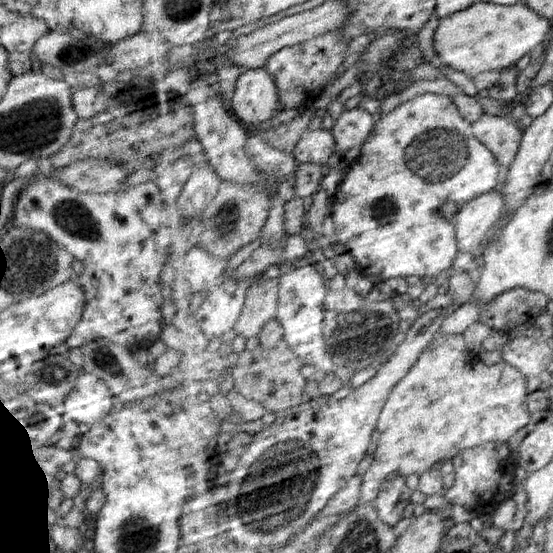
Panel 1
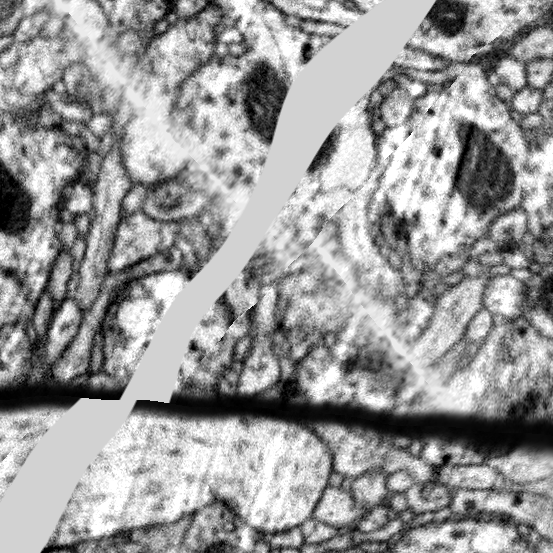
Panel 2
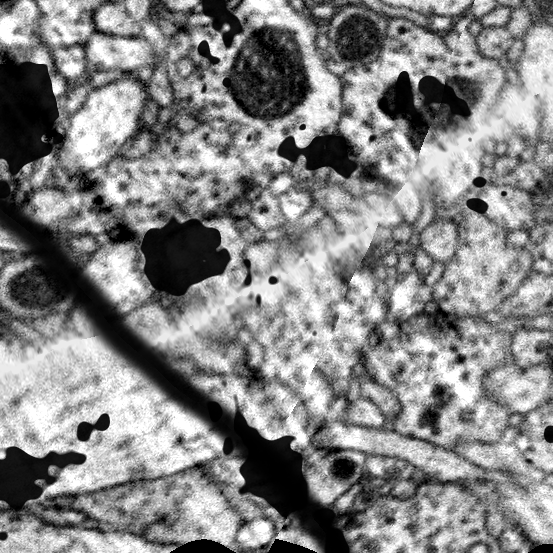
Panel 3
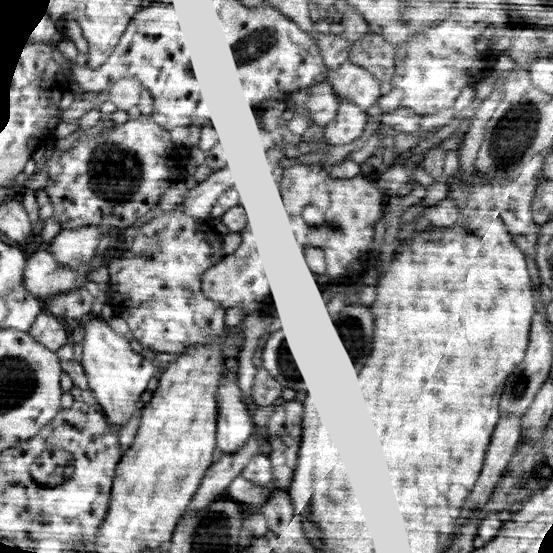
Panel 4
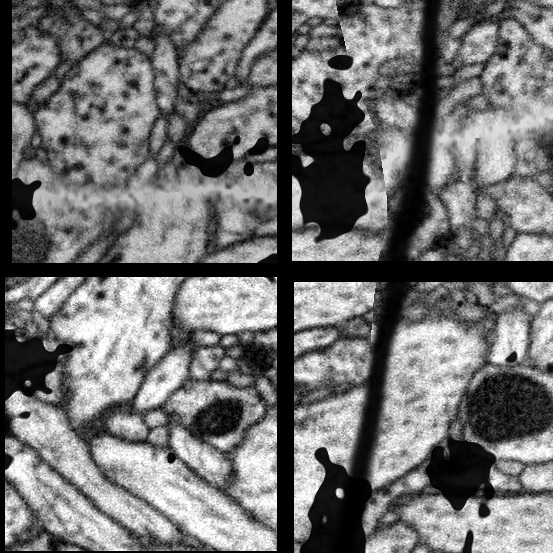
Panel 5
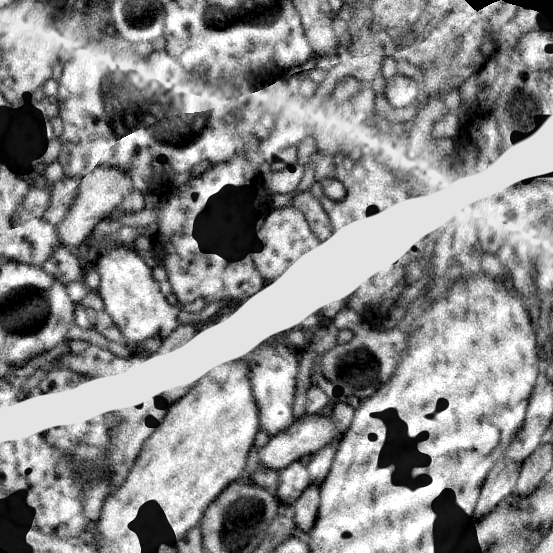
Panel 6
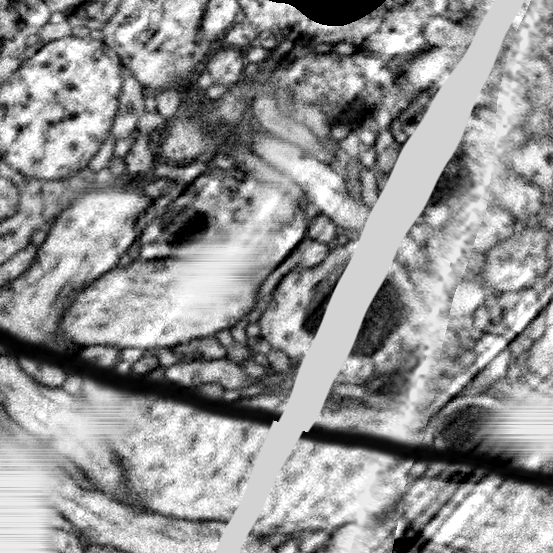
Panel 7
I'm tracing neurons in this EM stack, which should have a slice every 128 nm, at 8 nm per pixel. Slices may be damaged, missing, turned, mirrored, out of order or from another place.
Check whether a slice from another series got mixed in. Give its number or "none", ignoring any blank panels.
1

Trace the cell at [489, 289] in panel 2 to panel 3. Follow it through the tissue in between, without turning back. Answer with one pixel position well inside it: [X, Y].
[512, 209]

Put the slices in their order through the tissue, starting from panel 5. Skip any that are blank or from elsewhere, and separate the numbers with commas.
5, 7, 4, 6, 3, 2

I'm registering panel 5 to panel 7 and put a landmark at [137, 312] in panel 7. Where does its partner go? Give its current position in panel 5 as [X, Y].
[221, 303]

